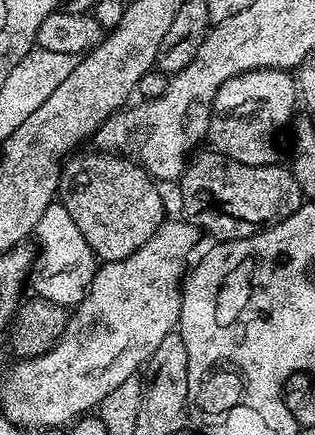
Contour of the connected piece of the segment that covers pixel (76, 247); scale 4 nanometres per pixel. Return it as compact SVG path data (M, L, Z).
M53 201L50 207L45 209L45 213L42 214L41 221L35 230L36 237L39 241L39 247L37 246L39 254L37 266L33 273L33 283L35 279L34 292L45 300L51 300L66 307L76 306L86 295L95 272L98 270L99 263L97 257L92 253L92 247L85 241L85 237L74 224L73 217L69 216L69 211L65 209L62 202Z

